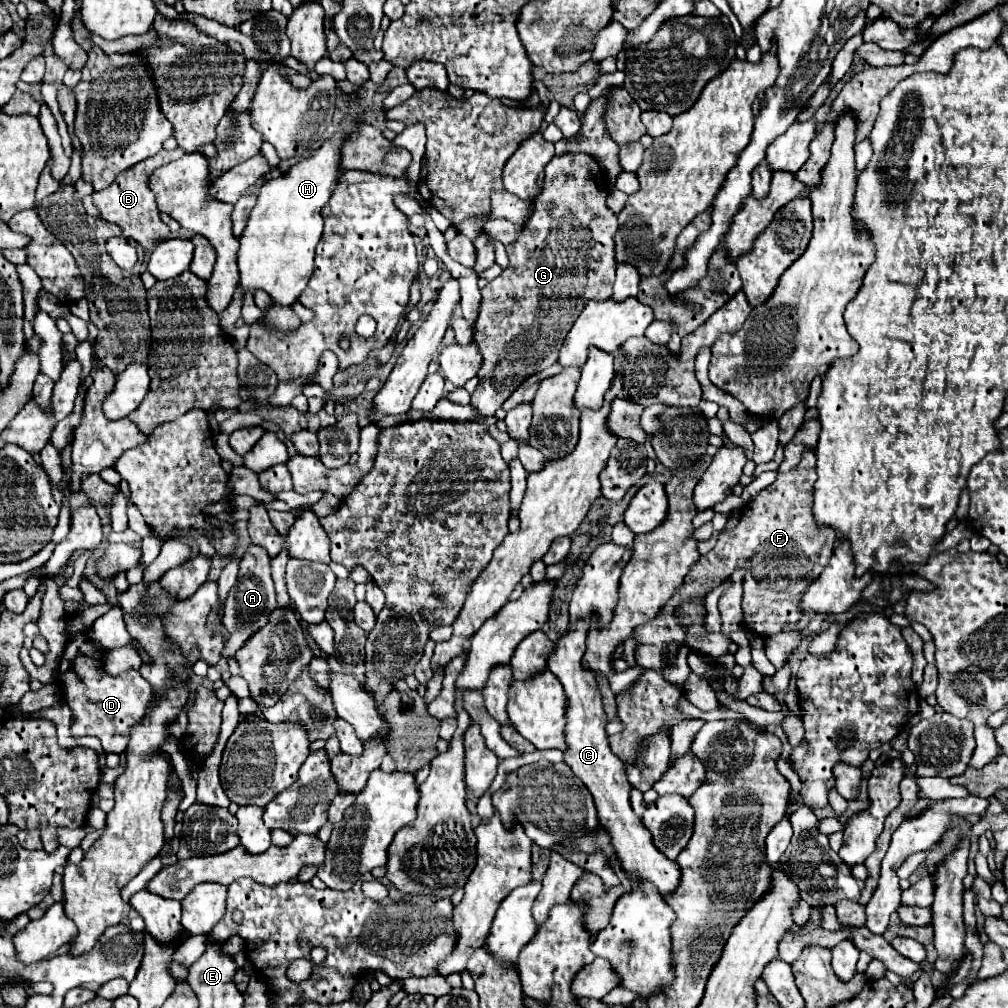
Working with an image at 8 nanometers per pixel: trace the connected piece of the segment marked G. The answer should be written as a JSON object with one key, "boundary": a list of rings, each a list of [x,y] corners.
{"boundary":[[[560,155],[546,165],[542,193],[534,199],[534,211],[520,237],[506,247],[510,265],[500,277],[482,289],[482,305],[474,341],[480,343],[484,361],[478,373],[480,385],[472,393],[472,403],[504,403],[504,399],[508,399],[528,375],[540,373],[558,361],[564,339],[586,303],[584,299],[574,297],[574,293],[584,293],[588,297],[612,295],[616,271],[614,235],[618,231],[618,221],[616,215],[606,207],[606,197],[608,185],[594,157]]]}

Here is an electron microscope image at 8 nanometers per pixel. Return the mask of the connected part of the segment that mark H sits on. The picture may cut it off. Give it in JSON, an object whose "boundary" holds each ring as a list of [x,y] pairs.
{"boundary":[[[346,115],[338,127],[338,131],[322,143],[320,149],[316,149],[310,157],[300,159],[296,165],[292,165],[282,177],[266,179],[258,189],[258,201],[256,207],[250,213],[248,225],[240,235],[240,251],[238,251],[238,269],[240,269],[240,285],[244,291],[250,289],[264,289],[272,299],[274,307],[264,315],[264,323],[270,327],[276,327],[280,331],[292,331],[300,325],[300,319],[290,311],[290,305],[298,299],[298,295],[308,285],[312,271],[314,271],[314,249],[322,235],[322,215],[320,209],[328,203],[336,183],[338,183],[338,171],[342,161],[342,147],[350,139],[354,131],[360,127],[360,117]]]}

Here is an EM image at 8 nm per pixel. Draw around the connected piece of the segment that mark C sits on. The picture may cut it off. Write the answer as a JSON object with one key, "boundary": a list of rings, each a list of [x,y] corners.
{"boundary":[[[580,623],[580,627],[568,629],[568,633],[556,643],[556,651],[548,659],[548,669],[558,677],[564,687],[568,705],[566,705],[566,751],[564,763],[572,769],[572,773],[588,787],[594,797],[600,823],[610,831],[610,843],[620,859],[622,869],[628,877],[636,881],[652,883],[662,897],[668,897],[680,885],[680,867],[676,861],[664,857],[652,843],[652,833],[644,827],[642,819],[630,807],[630,783],[624,773],[624,763],[616,757],[608,745],[606,735],[606,715],[602,711],[602,697],[594,679],[594,673],[584,665],[584,641],[588,633],[588,623]]]}

